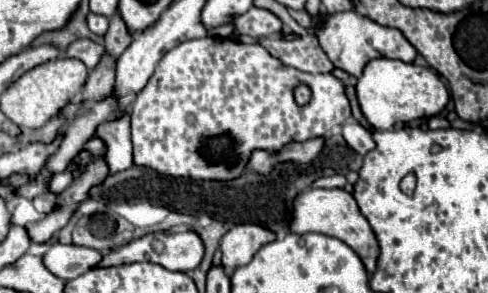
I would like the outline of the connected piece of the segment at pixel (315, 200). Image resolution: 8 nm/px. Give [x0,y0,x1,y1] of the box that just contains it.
[291,187,379,273]

